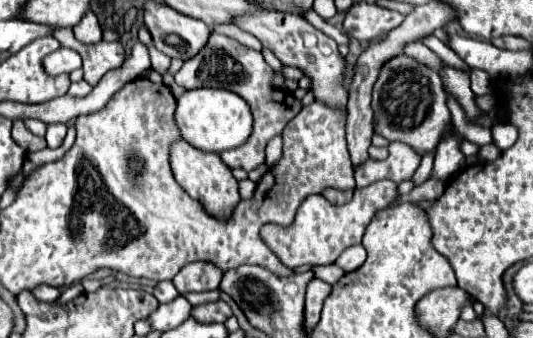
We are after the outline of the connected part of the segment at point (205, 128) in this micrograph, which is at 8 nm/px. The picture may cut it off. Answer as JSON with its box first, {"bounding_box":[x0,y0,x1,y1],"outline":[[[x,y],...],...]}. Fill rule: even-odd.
{"bounding_box":[176,88,252,152],"outline":[[[222,88],[186,90],[176,98],[176,124],[180,136],[204,152],[224,152],[244,144],[252,132],[252,114],[248,104],[234,92]]]}

